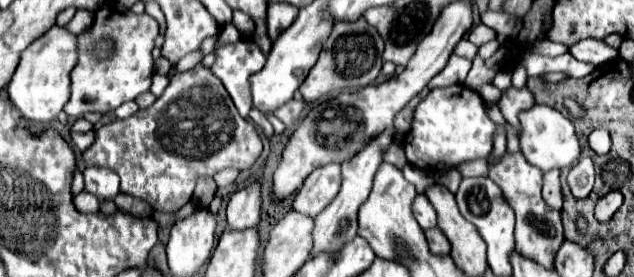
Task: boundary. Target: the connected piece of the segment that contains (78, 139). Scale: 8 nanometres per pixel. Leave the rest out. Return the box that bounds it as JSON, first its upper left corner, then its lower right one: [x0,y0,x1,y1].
[72,131,94,151]

